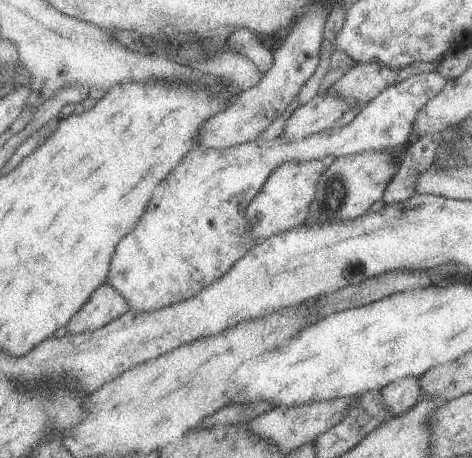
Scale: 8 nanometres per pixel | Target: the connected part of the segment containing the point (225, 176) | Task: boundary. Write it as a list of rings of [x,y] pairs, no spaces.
[[[432,71],[393,83],[393,86],[383,90],[377,98],[364,104],[363,109],[350,123],[341,128],[331,128],[308,136],[305,140],[285,140],[285,136],[278,136],[274,139],[257,139],[226,149],[203,146],[195,148],[189,156],[185,156],[177,170],[157,188],[153,202],[149,204],[149,212],[141,218],[141,224],[137,224],[137,228],[129,236],[125,236],[125,240],[121,240],[121,244],[117,246],[108,283],[117,292],[121,292],[121,296],[126,298],[135,312],[153,312],[199,296],[201,290],[223,278],[236,262],[257,246],[253,226],[248,220],[248,208],[263,190],[267,179],[281,164],[291,160],[323,160],[329,154],[344,157],[365,151],[392,150],[397,146],[405,146],[412,139],[411,126],[415,114],[443,90],[445,82],[446,78],[440,76],[437,71]]]

